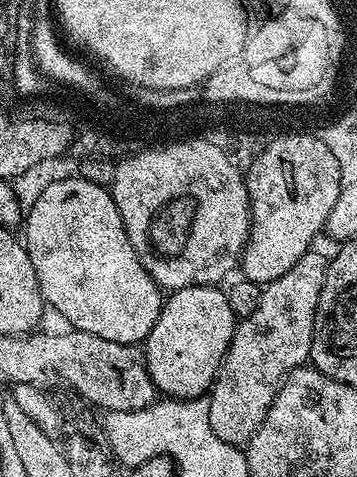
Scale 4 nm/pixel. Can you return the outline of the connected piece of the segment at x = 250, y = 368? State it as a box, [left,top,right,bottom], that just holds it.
[209,249,328,445]

